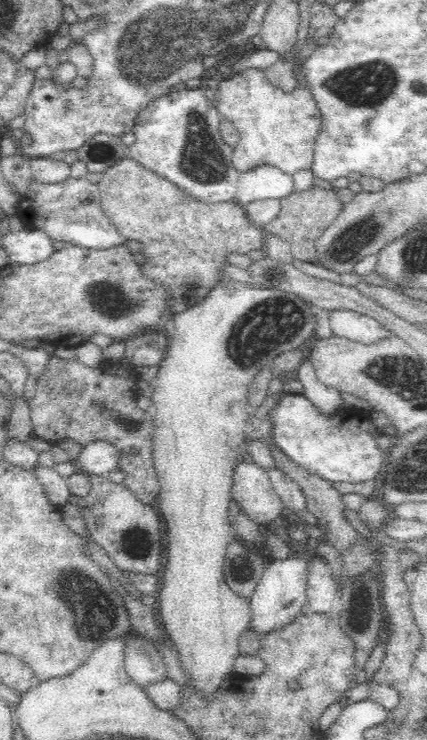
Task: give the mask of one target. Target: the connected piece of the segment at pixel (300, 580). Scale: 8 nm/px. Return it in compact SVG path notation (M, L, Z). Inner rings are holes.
M310 542L306 546L306 552L300 554L290 554L286 560L268 560L266 570L262 580L256 586L256 592L250 596L250 610L252 610L252 624L260 636L268 634L270 630L282 630L288 626L288 622L294 622L294 618L302 612L306 606L306 588L308 588L308 566L310 566L310 556L308 550L314 544Z

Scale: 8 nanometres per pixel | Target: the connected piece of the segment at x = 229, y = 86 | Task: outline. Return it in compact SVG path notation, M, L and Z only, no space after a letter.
M238 68L232 76L218 82L212 104L240 132L240 144L234 148L234 168L240 174L258 166L274 166L288 176L294 176L298 170L312 170L322 116L304 76L302 80L302 86L298 82L294 92L284 92L268 80L264 70Z

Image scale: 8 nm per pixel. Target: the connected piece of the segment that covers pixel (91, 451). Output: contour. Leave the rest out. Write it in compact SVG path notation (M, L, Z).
M92 442L82 448L82 454L76 458L78 472L88 476L108 476L112 468L118 468L122 454L110 442Z

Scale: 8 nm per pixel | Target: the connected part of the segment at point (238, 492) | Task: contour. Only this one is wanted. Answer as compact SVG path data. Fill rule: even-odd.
M238 462L234 466L232 498L258 526L270 524L272 518L286 514L280 496L266 474L266 468L256 462Z

